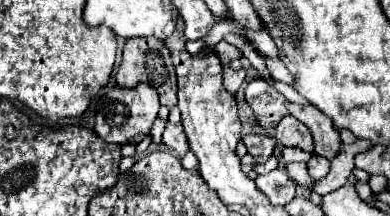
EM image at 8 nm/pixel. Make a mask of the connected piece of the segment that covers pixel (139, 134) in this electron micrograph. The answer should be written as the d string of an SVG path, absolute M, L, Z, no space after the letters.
M141 83L141 87L135 87L135 91L123 91L123 87L107 87L97 99L95 133L107 143L139 143L149 135L153 121L157 119L159 107L161 105L155 95L155 89L147 87L145 83Z

